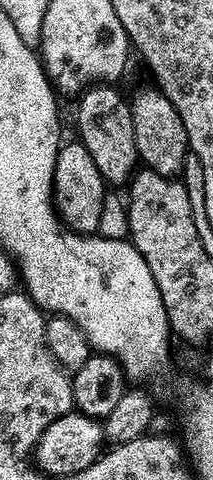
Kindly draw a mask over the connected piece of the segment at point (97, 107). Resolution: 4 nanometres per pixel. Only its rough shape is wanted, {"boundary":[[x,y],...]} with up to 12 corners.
{"boundary":[[89,86],[77,133],[99,175],[124,186],[139,165],[129,101]]}

